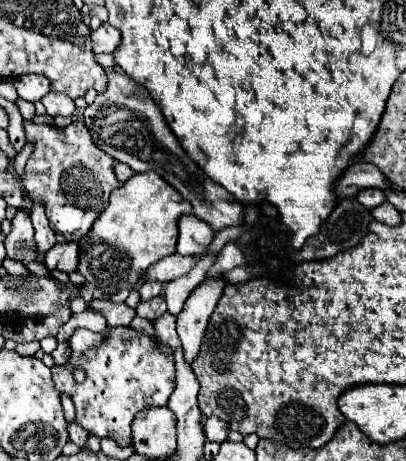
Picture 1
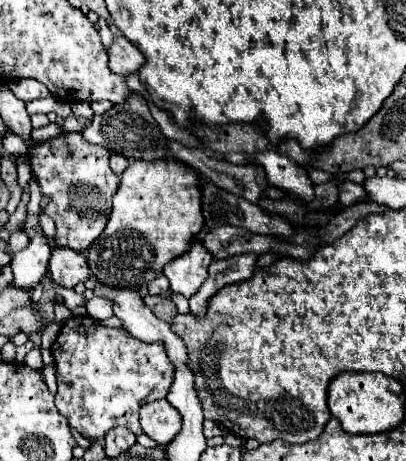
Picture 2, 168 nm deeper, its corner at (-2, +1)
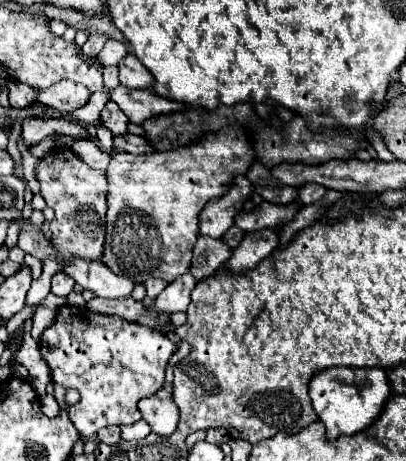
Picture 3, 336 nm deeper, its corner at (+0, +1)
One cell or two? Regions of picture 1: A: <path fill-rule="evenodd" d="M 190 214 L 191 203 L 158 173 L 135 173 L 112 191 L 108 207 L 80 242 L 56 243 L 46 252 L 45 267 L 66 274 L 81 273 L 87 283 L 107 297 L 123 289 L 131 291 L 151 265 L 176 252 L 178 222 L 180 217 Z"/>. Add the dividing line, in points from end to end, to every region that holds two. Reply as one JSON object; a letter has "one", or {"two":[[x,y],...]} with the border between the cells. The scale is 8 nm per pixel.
{"A":{"two":[[79,242],[78,257],[78,271]]}}

